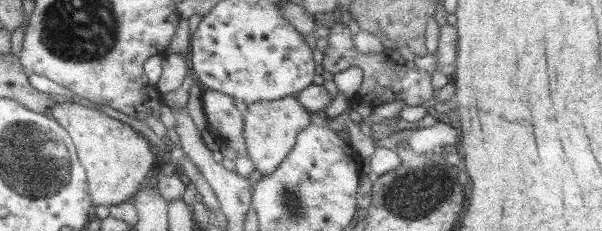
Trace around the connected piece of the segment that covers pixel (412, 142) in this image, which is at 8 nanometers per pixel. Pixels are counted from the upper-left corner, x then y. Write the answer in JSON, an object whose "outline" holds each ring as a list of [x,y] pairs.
{"outline":[[[437,121],[430,127],[420,127],[409,138],[397,143],[408,146],[414,154],[427,154],[438,152],[441,148],[458,142],[456,130],[452,123],[444,124]]]}

